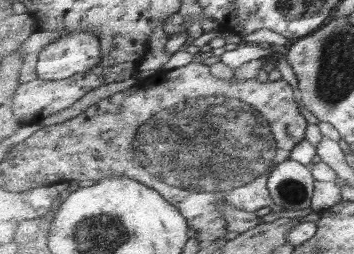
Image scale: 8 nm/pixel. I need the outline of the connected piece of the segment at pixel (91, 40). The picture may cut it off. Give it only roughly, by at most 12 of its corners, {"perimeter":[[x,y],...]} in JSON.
{"perimeter":[[65,34],[39,53],[42,80],[92,70],[98,36]]}

